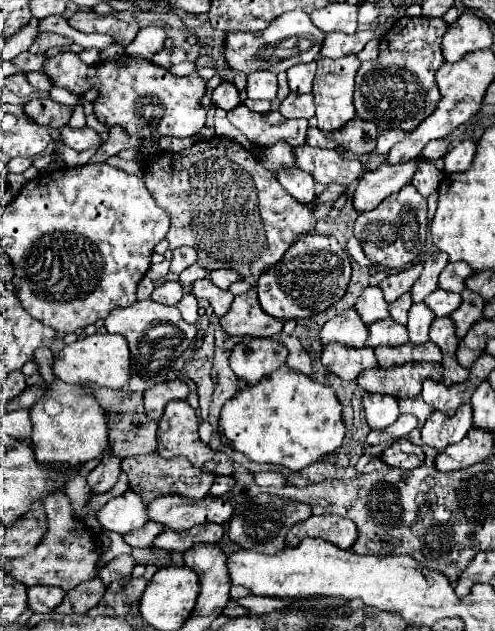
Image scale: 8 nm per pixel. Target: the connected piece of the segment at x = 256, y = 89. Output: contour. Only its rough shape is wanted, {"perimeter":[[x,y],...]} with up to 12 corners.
{"perimeter":[[254,71],[248,77],[250,99],[276,97],[276,75]]}

